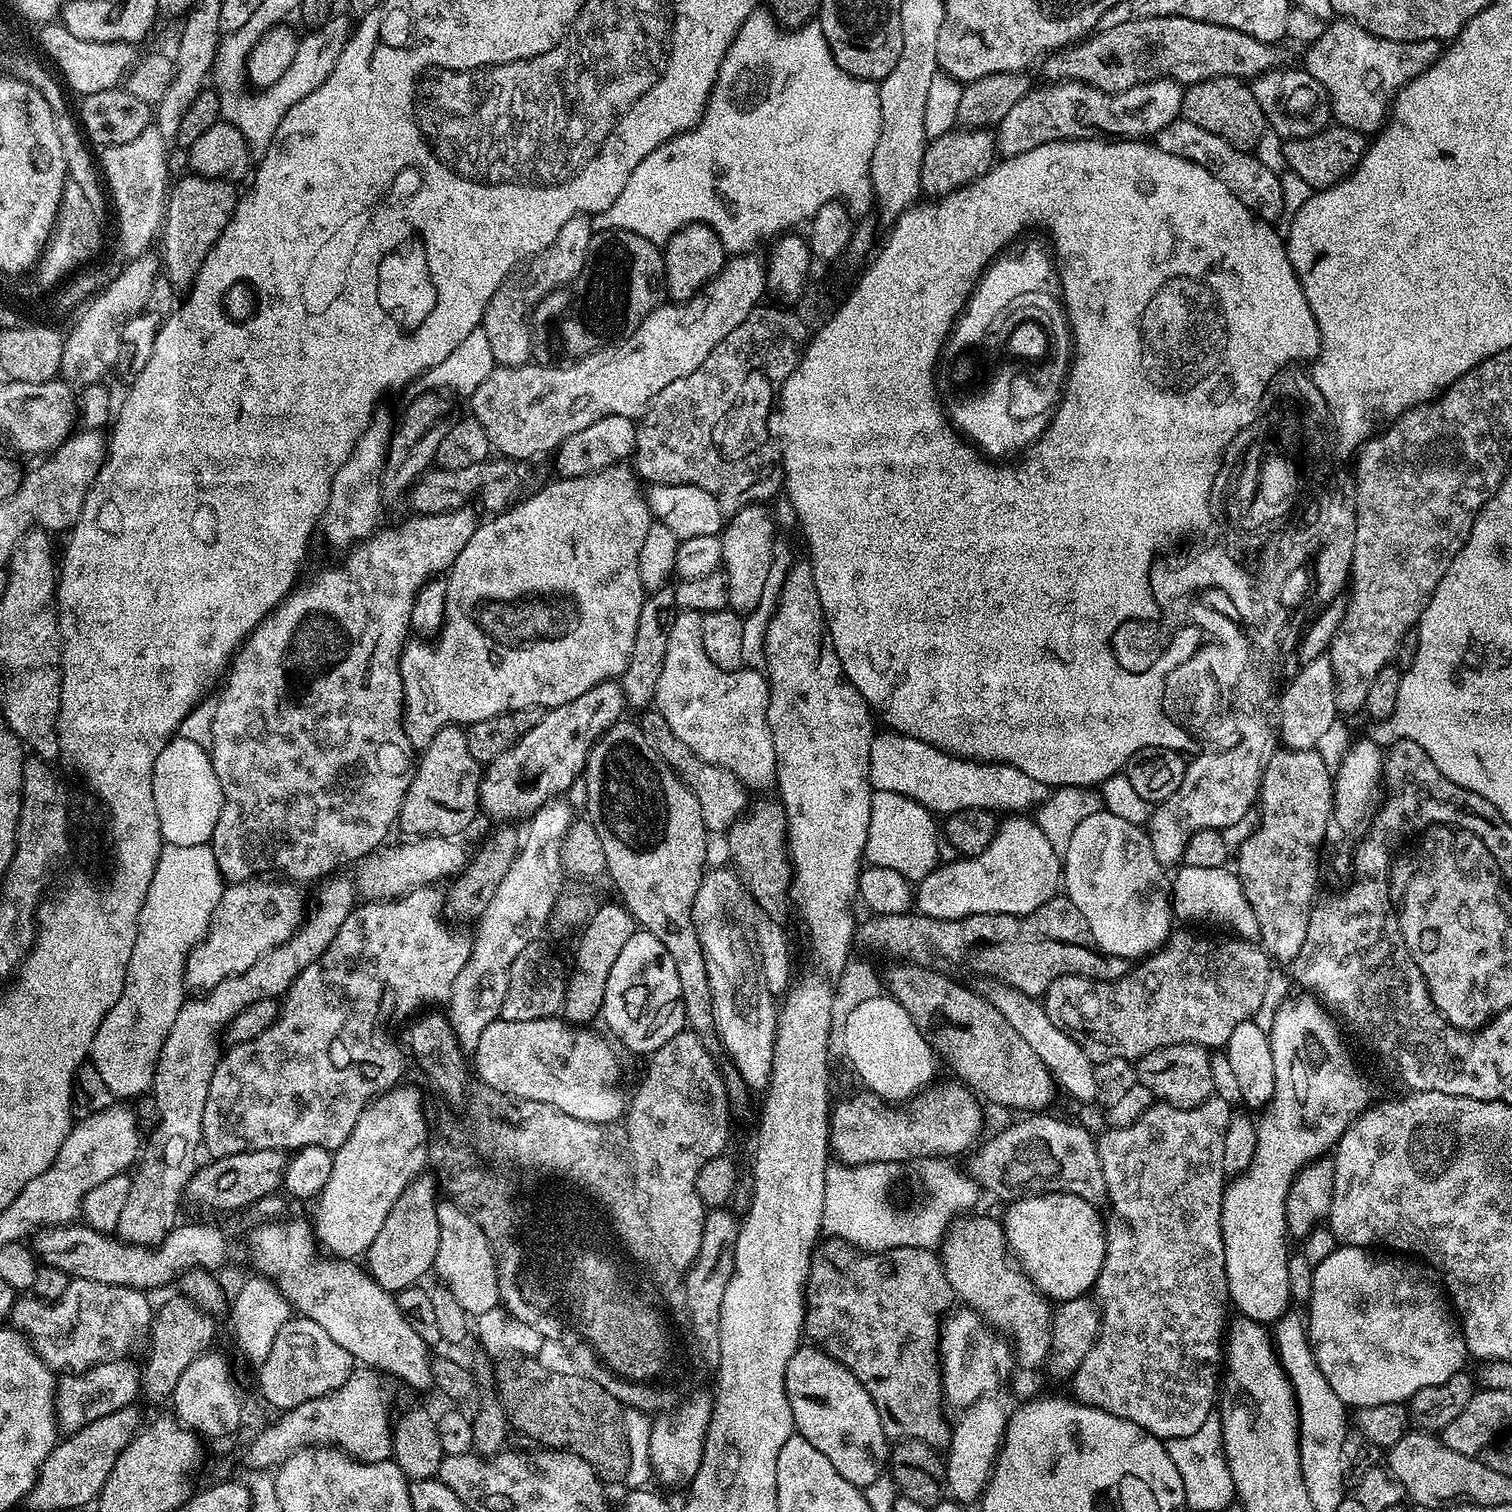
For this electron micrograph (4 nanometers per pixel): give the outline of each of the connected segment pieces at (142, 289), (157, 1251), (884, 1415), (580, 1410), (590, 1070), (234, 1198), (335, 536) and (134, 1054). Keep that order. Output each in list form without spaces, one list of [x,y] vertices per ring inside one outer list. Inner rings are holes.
[[[145,254],[136,259],[129,259],[124,269],[109,282],[98,295],[84,303],[71,332],[65,335],[63,348],[74,348],[74,352],[62,352],[60,363],[61,377],[66,382],[78,386],[101,383],[104,376],[115,369],[120,335],[127,322],[151,303],[152,283],[158,278],[162,264],[152,254]]]
[[[80,1222],[45,1227],[31,1237],[30,1247],[41,1265],[56,1267],[74,1280],[141,1290],[164,1288],[189,1270],[217,1270],[228,1256],[228,1240],[222,1229],[212,1224],[183,1224],[173,1228],[161,1244],[150,1248],[125,1244],[115,1235],[96,1232]]]
[[[843,1240],[836,1248],[824,1252],[824,1262],[831,1260],[836,1260],[839,1271],[848,1272],[848,1276],[852,1276],[852,1272],[856,1272],[856,1276],[868,1276],[864,1284],[856,1284],[856,1288],[864,1288],[864,1292],[856,1292],[856,1324],[804,1324],[803,1335],[807,1339],[809,1336],[815,1347],[847,1366],[850,1374],[862,1382],[878,1410],[885,1436],[893,1441],[921,1440],[928,1448],[947,1449],[952,1442],[953,1425],[944,1417],[940,1329],[946,1313],[953,1307],[954,1297],[937,1253],[931,1248],[898,1248],[858,1254],[856,1248]]]
[[[507,1354],[495,1361],[496,1385],[494,1391],[500,1397],[501,1408],[507,1413],[507,1423],[517,1428],[524,1436],[537,1440],[540,1446],[573,1452],[596,1471],[601,1481],[609,1485],[624,1482],[630,1470],[630,1446],[627,1445],[626,1430],[623,1429],[625,1409],[602,1386],[584,1376],[573,1376],[571,1371],[550,1372],[539,1364],[539,1359],[526,1355]],[[512,1376],[526,1383],[512,1396]]]
[[[497,1018],[482,1030],[474,1049],[474,1072],[479,1083],[504,1092],[521,1102],[550,1103],[558,1110],[586,1123],[609,1126],[626,1112],[626,1098],[620,1089],[620,1060],[616,1052],[591,1027],[577,1026],[564,1018],[510,1022]]]
[[[271,1148],[270,1150],[244,1151],[242,1154],[232,1154],[228,1156],[217,1156],[205,1164],[197,1167],[195,1174],[188,1179],[188,1184],[184,1187],[183,1195],[192,1204],[197,1204],[200,1208],[209,1208],[212,1212],[236,1212],[239,1208],[251,1209],[260,1200],[265,1200],[267,1196],[281,1191],[288,1156],[283,1149]]]
[[[368,425],[368,429],[358,438],[351,458],[334,474],[328,505],[320,517],[319,527],[322,532],[324,528],[325,538],[336,548],[351,549],[357,542],[367,539],[377,531],[376,523],[380,520],[380,512],[372,507],[381,503],[380,472],[384,468],[392,433],[384,432],[384,428]]]
[[[207,843],[192,846],[169,844],[161,847],[158,866],[154,870],[154,882],[150,882],[146,902],[142,902],[138,934],[134,938],[134,950],[130,954],[122,994],[118,1002],[114,1002],[106,1018],[102,1018],[94,1034],[90,1053],[90,1063],[116,1098],[124,1098],[122,1096],[137,1098],[151,1089],[159,1052],[166,1042],[166,1034],[170,1034],[170,1026],[174,1026],[174,1018],[178,1016],[179,1008],[186,999],[184,967],[188,955],[208,933],[208,928],[212,925],[212,916],[216,912],[225,887],[226,881],[221,876],[214,854]]]

